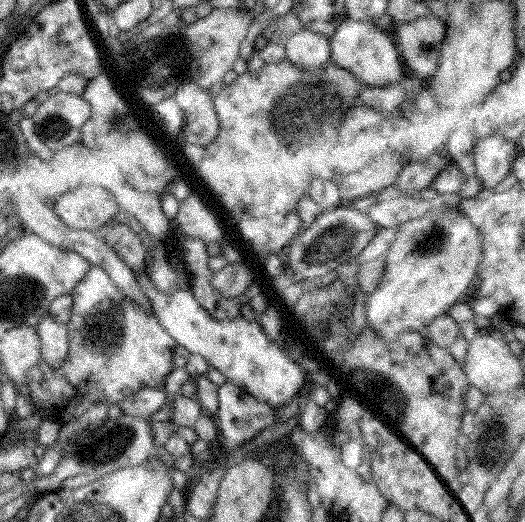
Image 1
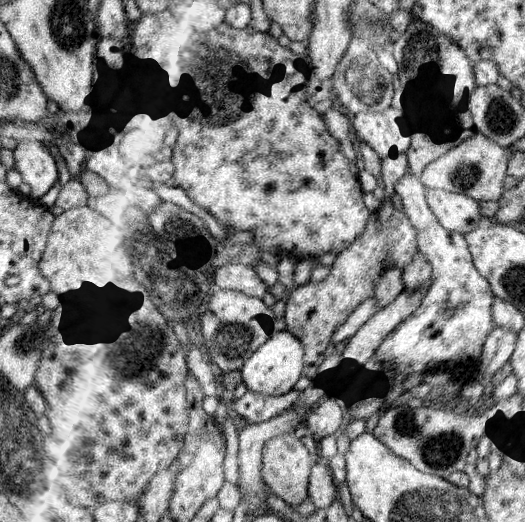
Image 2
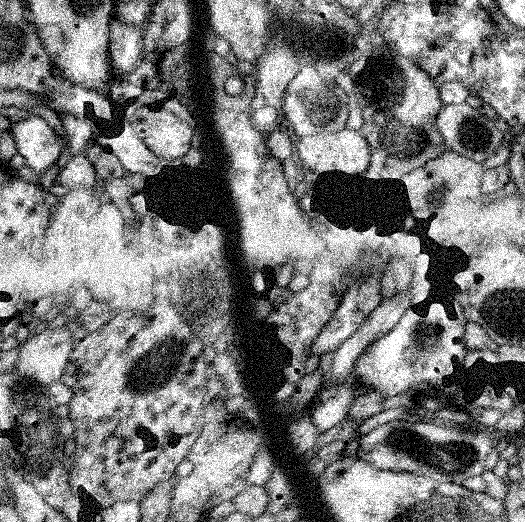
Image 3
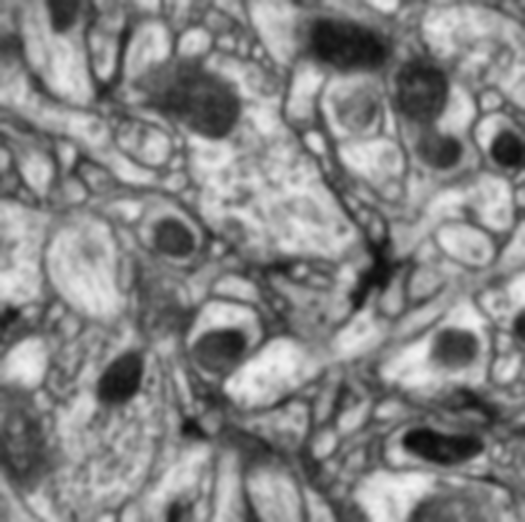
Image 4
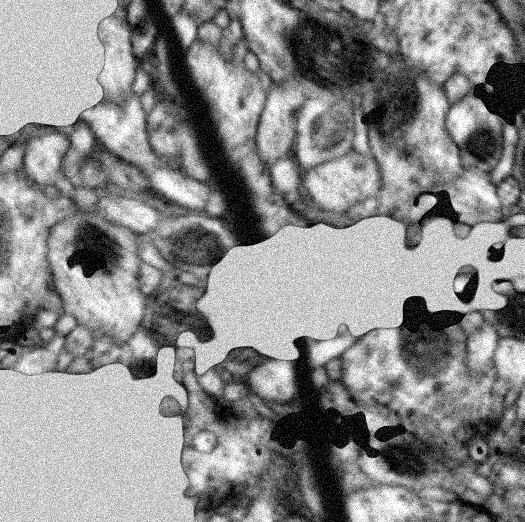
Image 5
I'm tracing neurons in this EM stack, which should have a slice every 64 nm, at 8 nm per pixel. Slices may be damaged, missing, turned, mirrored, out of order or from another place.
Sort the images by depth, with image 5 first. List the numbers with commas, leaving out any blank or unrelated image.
5, 1, 4, 3, 2

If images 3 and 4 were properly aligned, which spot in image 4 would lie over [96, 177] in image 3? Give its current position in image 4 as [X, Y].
[87, 191]

